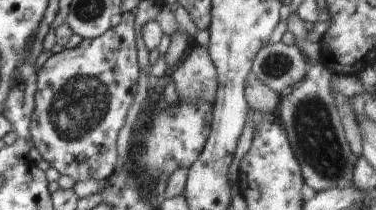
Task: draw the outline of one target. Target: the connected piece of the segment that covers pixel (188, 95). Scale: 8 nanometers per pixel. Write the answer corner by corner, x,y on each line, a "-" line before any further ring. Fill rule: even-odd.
193,47
167,77
175,82
179,101
207,101
213,105
219,81
207,47

